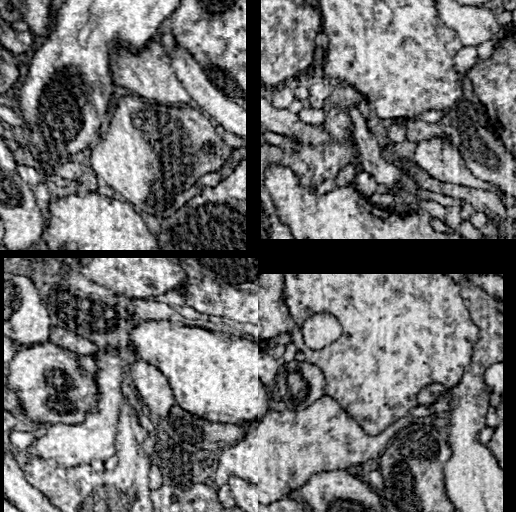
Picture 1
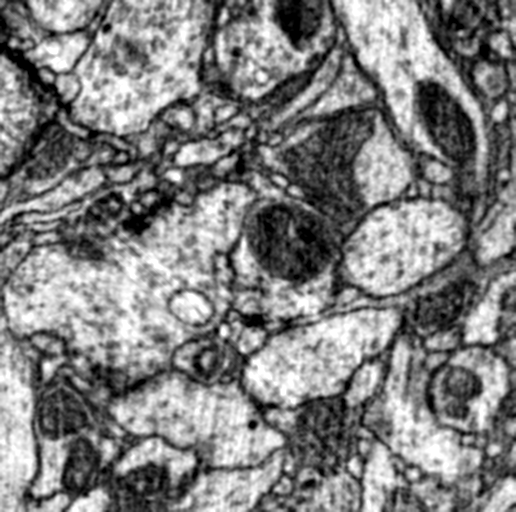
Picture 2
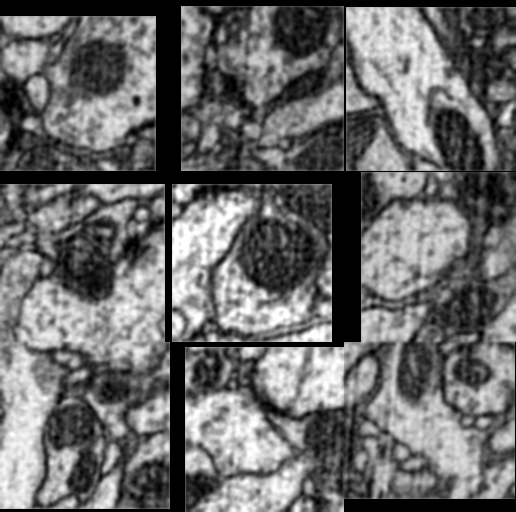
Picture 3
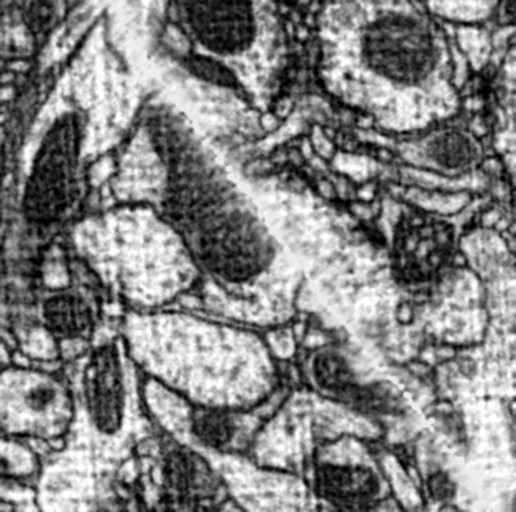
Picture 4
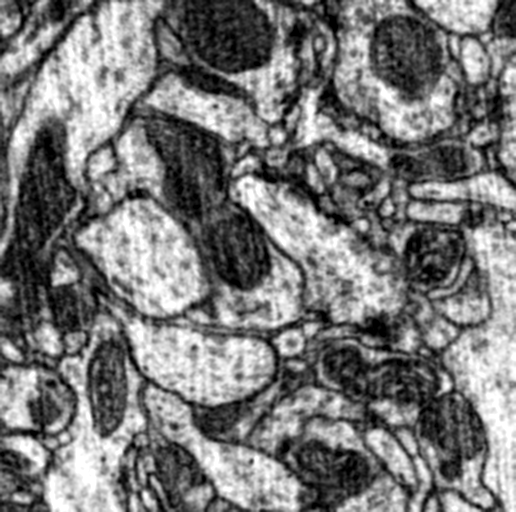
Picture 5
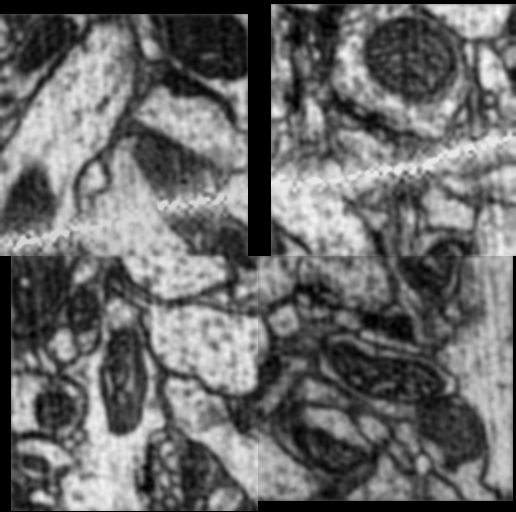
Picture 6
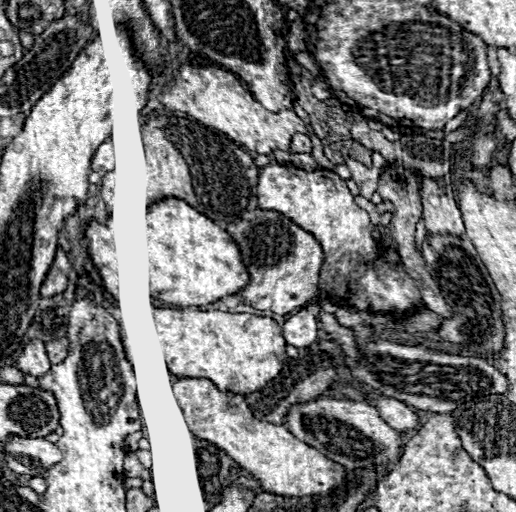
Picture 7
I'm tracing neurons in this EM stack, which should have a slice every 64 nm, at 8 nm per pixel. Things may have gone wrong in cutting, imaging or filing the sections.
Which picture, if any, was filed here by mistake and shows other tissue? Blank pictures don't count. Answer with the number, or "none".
none

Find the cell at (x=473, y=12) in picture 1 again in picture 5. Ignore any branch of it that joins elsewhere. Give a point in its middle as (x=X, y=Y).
(x=475, y=62)

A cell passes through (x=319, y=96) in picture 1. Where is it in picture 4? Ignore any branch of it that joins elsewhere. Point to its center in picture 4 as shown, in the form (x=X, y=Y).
(x=325, y=149)

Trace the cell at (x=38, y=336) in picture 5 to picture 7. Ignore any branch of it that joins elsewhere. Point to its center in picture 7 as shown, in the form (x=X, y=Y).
(x=34, y=363)

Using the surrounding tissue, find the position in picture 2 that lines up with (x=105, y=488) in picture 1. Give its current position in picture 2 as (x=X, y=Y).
(x=408, y=489)

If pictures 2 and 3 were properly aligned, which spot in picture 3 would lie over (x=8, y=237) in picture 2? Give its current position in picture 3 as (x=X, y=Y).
(x=11, y=264)

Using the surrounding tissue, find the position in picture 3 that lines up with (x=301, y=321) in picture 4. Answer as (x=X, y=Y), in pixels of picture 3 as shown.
(x=207, y=330)

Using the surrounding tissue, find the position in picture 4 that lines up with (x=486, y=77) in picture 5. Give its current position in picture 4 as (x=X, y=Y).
(x=488, y=69)

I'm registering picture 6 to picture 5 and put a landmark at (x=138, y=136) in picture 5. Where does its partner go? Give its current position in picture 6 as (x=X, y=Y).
(x=123, y=155)

